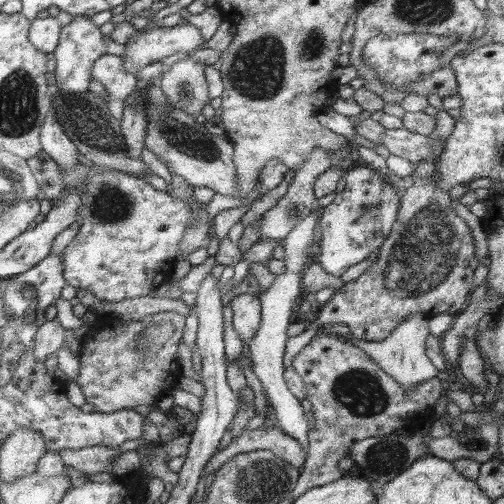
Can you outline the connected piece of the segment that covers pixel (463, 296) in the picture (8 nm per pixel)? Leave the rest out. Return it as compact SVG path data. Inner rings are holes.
M435 138L429 140L431 154L421 162L413 164L413 174L409 176L409 188L401 192L401 204L397 222L393 226L391 236L377 248L375 262L355 280L343 284L341 290L333 292L329 302L321 306L321 312L315 316L315 324L345 324L349 334L357 340L365 342L381 342L391 336L391 332L407 320L411 314L423 314L427 320L437 314L459 316L471 302L471 294L475 292L475 280L479 272L479 244L475 244L475 232L471 232L471 224L455 212L455 198L451 198L447 188L439 186L437 164L439 156L445 152L445 140Z

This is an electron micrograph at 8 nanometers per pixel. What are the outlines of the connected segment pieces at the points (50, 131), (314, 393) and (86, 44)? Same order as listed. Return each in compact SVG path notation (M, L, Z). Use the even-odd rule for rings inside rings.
M55 106L41 126L39 140L41 140L43 152L49 154L61 168L75 168L79 164L81 156L77 152L77 146L71 142L71 138L67 138L67 134L63 134L63 126L55 116Z
M315 334L293 358L291 366L305 384L311 414L315 418L309 434L309 450L291 492L291 502L307 490L343 478L337 462L341 456L347 456L351 444L371 436L387 436L399 432L399 428L411 428L411 420L415 420L417 414L427 412L437 398L443 400L443 394L449 394L445 380L427 380L413 392L403 392L403 388L399 388L399 384L395 384L395 380L387 376L369 354L333 334Z
M87 16L83 18L73 18L69 26L61 28L61 36L59 42L55 46L55 50L51 52L55 56L55 72L53 72L53 96L63 98L63 96L71 96L71 94L83 94L89 90L89 84L93 80L91 68L95 64L95 60L99 56L123 56L125 54L125 44L117 44L111 40L105 40L109 36L99 32L99 26L93 26L91 20Z

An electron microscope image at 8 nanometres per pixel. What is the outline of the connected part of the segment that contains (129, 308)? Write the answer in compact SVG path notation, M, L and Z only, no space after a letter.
M77 288L77 296L79 304L89 306L89 310L95 310L97 316L99 314L111 314L117 320L143 320L145 316L157 314L161 310L167 312L177 312L183 316L191 316L193 308L187 306L181 300L169 300L169 298L149 298L149 296L139 296L139 298L131 298L125 302L101 302L95 294Z

